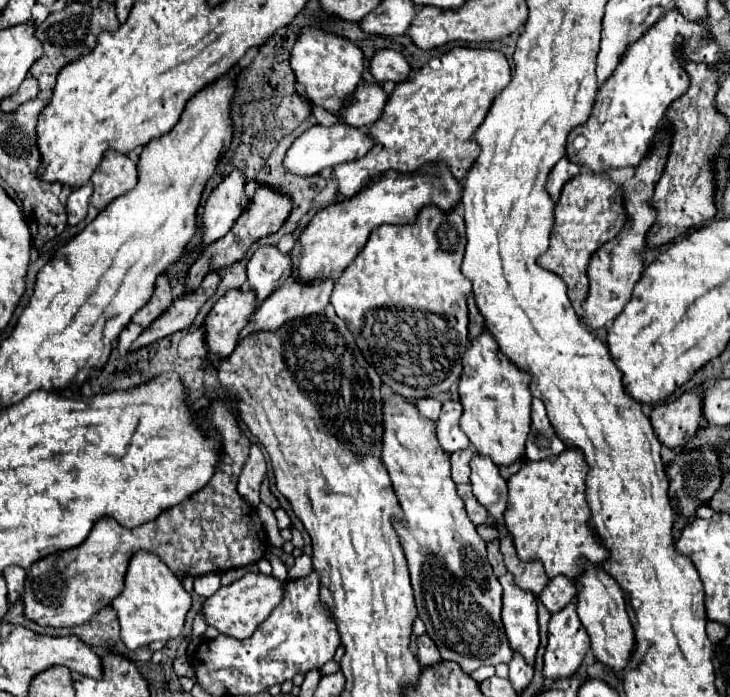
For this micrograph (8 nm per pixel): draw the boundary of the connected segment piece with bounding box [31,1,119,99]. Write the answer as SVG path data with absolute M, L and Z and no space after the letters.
M101 1L101 5L97 9L93 9L89 3L67 3L67 7L63 11L51 13L41 25L37 25L35 37L43 45L43 55L31 65L31 75L39 81L41 97L49 99L49 95L55 87L55 77L65 65L77 61L79 57L93 51L99 33L103 33L103 31L115 33L117 29L119 29L119 21L115 17L115 7L107 1Z

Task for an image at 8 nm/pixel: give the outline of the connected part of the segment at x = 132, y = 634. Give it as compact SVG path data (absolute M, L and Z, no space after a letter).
M135 553L127 569L127 585L123 593L119 595L119 599L111 603L111 607L117 611L117 617L121 623L121 639L133 651L153 641L169 641L169 639L179 637L185 625L185 615L191 609L191 595L183 589L181 581L171 573L171 569L167 569L167 565L159 561L159 557L155 557L153 553Z

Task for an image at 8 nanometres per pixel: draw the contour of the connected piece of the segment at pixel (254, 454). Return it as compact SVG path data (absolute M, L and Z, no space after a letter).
M253 445L251 453L249 453L249 459L243 467L243 473L239 477L239 485L237 485L237 491L253 507L259 503L259 487L261 487L261 481L263 481L265 475L267 475L265 455L263 455L259 445Z

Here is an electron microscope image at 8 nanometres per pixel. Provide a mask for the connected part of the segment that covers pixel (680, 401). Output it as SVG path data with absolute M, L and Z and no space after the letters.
M699 385L685 391L675 401L653 407L651 425L659 441L667 447L683 447L697 433L699 423L703 421L703 391L705 385Z

